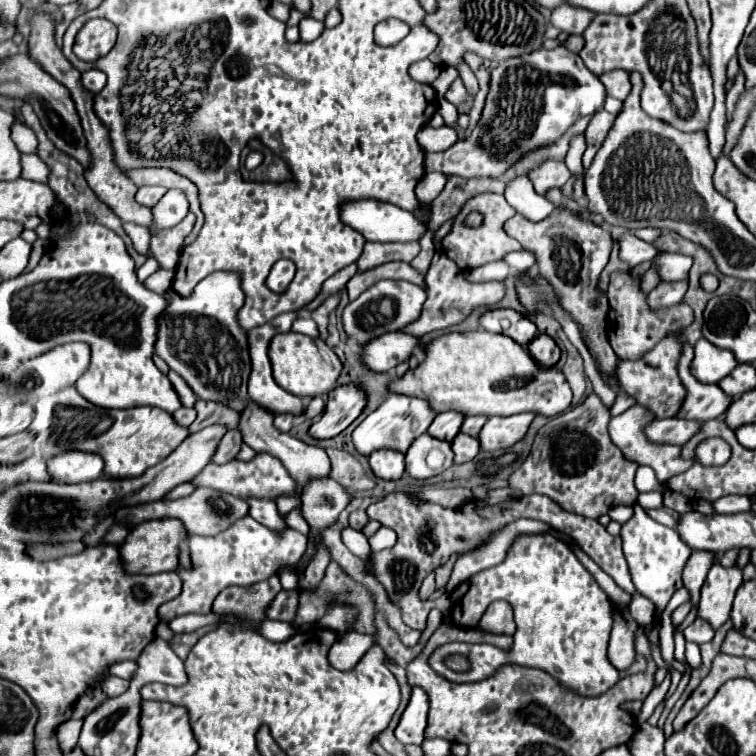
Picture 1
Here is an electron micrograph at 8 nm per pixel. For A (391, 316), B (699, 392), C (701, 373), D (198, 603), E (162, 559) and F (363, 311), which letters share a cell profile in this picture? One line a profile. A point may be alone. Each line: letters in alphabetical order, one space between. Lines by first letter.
A F
B
C
D
E

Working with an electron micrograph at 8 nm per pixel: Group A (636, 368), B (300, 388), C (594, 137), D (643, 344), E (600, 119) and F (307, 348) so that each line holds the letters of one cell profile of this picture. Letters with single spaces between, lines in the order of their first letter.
A
B F
C E
D

